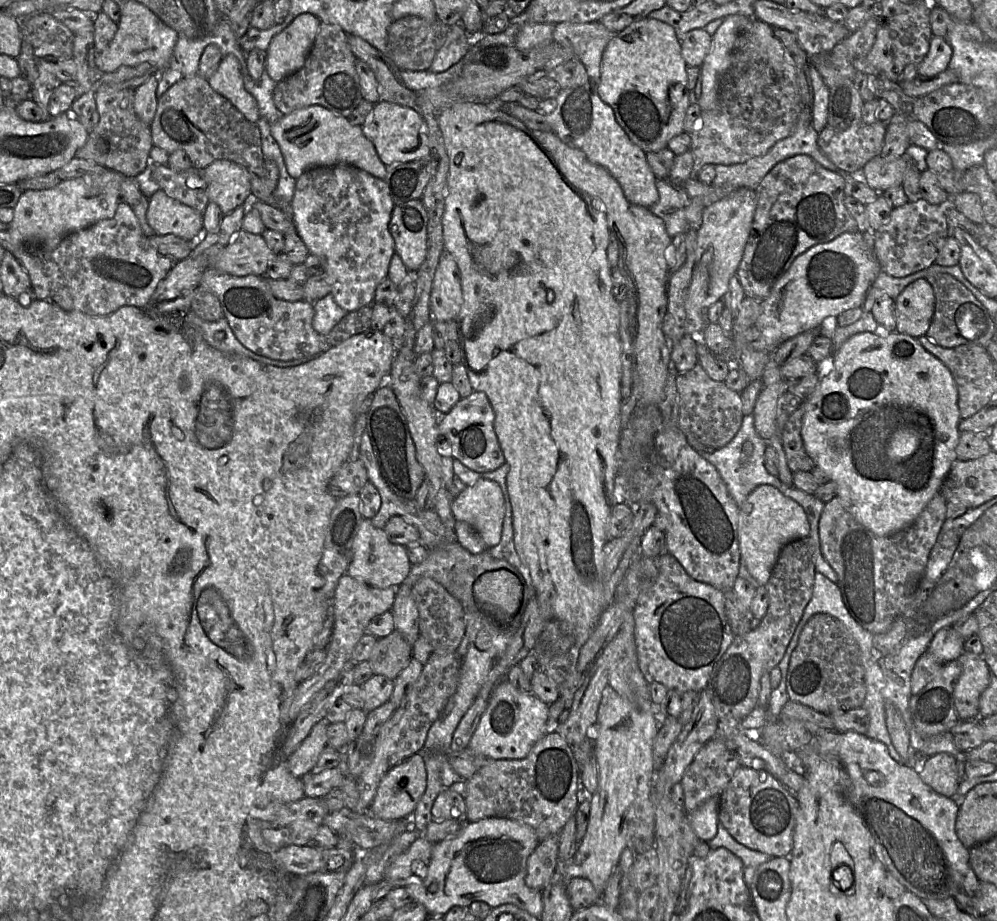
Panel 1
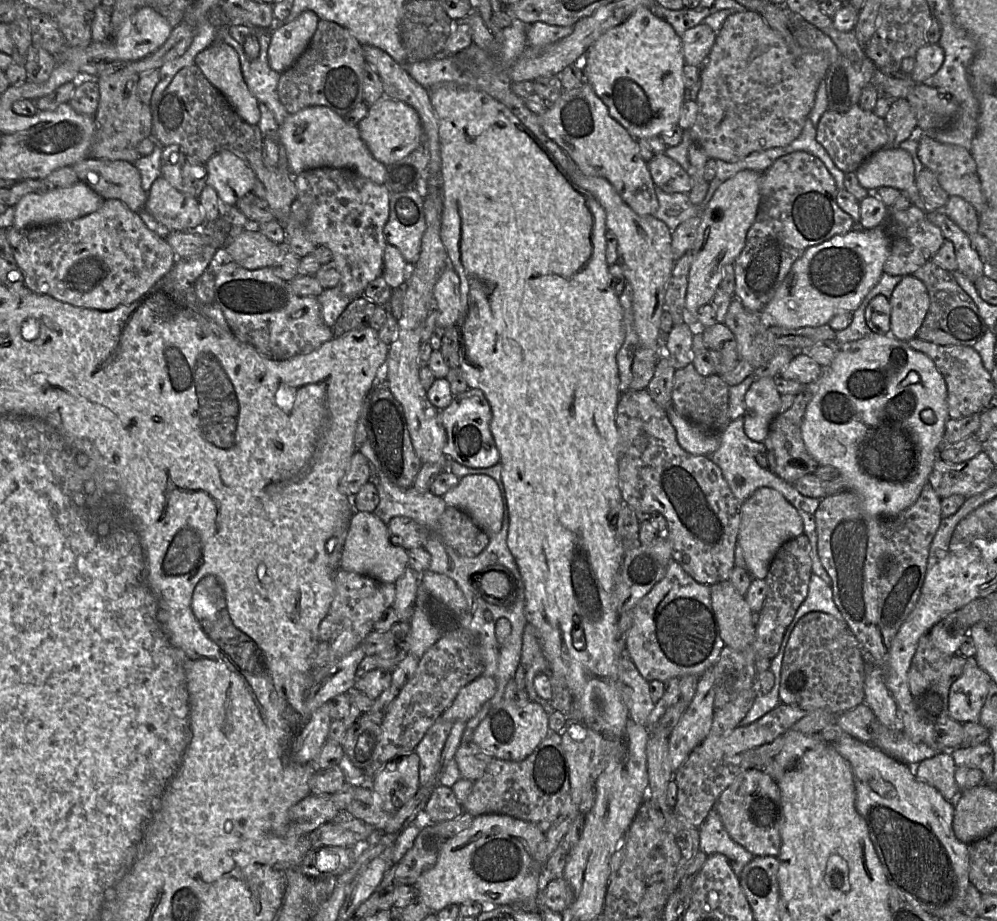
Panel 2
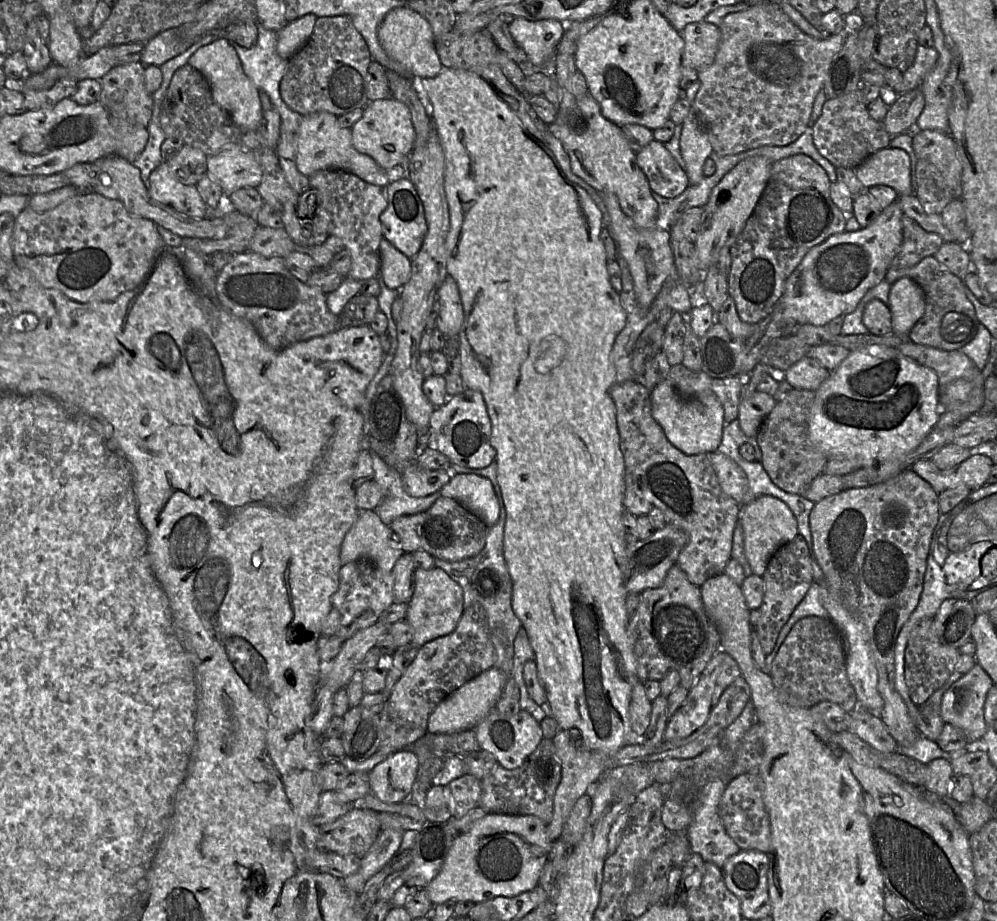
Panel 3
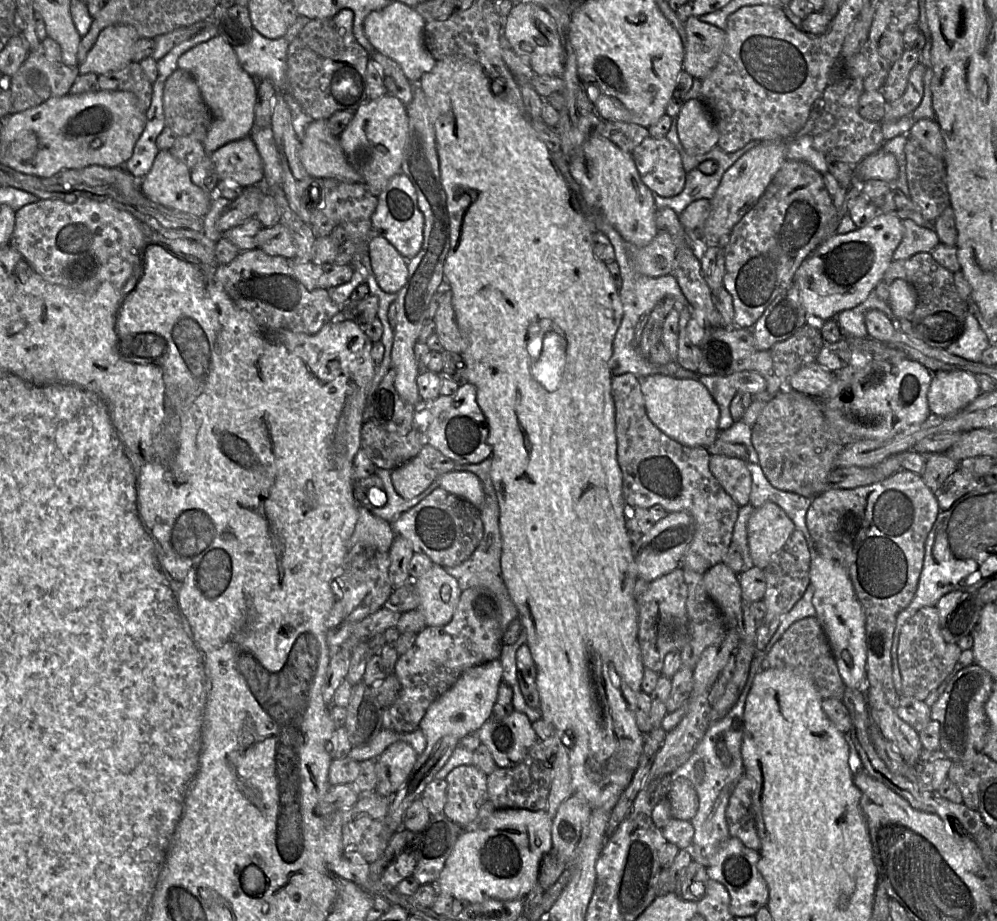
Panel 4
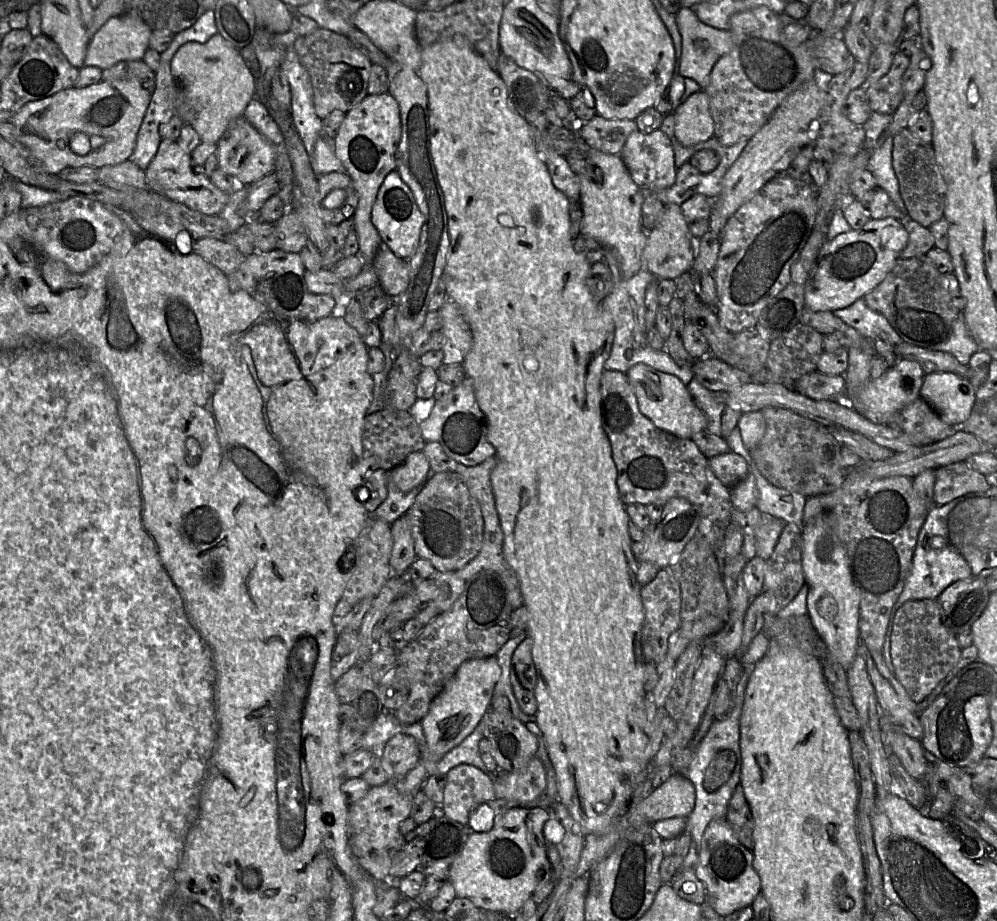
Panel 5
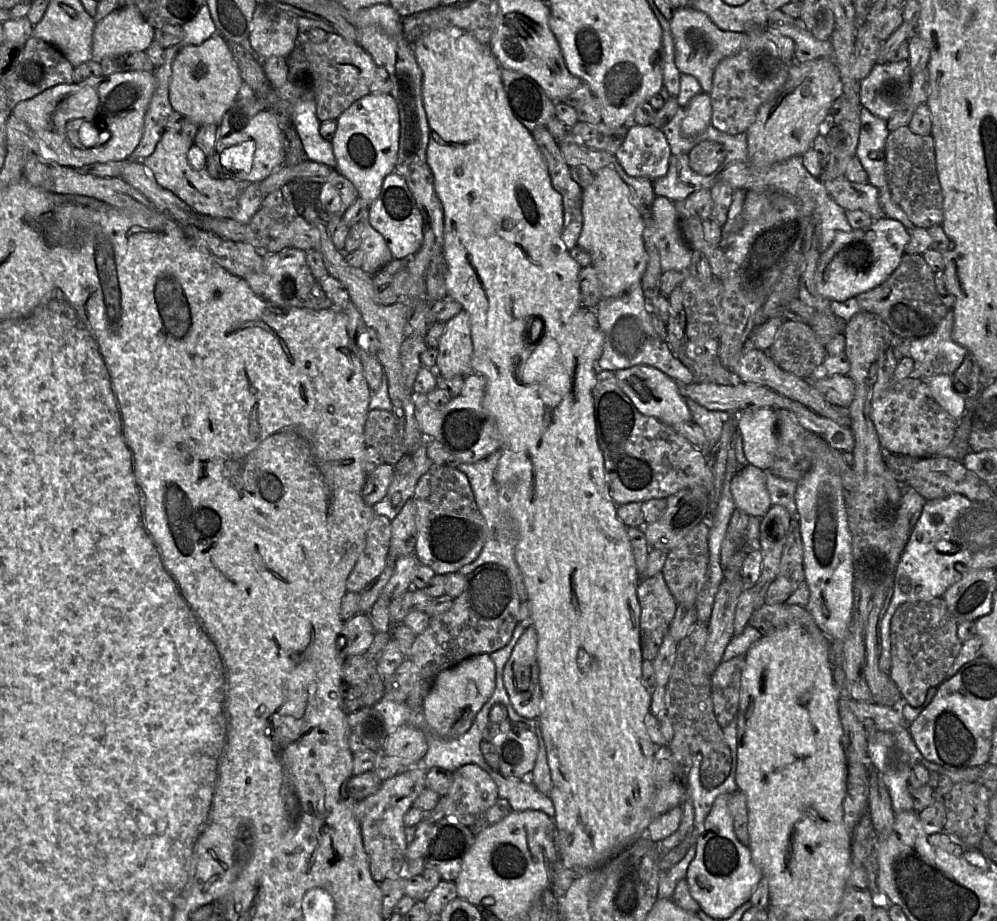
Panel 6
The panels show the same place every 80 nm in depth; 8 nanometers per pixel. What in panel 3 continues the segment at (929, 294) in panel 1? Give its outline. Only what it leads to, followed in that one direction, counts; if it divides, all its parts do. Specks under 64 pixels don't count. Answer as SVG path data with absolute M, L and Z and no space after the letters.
M902 277L891 284L889 292L892 333L909 337L909 333L925 312L925 293L914 280Z

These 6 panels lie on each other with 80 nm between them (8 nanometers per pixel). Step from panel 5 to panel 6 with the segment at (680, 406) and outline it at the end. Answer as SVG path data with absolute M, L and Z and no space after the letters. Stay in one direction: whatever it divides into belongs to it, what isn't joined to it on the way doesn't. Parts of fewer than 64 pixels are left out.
M639 364L614 372L619 387L642 414L654 417L671 427L682 422L692 422L691 411L686 398L680 393L678 383L660 370Z

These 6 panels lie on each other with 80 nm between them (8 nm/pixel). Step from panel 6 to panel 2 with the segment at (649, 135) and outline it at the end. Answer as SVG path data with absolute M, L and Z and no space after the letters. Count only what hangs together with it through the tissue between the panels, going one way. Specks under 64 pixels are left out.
M665 153L654 156L647 162L655 186L664 192L689 194L692 188L688 173Z

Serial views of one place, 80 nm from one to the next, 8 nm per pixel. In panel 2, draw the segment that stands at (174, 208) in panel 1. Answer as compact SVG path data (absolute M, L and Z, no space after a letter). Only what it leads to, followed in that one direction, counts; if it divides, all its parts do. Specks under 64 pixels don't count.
M162 176L152 183L145 208L170 232L197 231L205 223L199 200L178 191Z

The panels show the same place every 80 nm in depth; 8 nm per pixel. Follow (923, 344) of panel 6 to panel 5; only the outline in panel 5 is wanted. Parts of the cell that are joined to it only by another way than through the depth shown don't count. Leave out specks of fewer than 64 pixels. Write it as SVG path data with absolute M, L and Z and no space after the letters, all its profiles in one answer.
M959 312L949 339L943 343L927 348L953 355L960 364L968 365L971 356L980 350L978 343L969 333L963 312Z

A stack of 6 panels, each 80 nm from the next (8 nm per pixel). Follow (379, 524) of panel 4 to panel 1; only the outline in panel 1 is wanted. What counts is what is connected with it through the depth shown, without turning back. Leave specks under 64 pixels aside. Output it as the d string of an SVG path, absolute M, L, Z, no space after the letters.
M363 518L353 542L352 559L347 574L372 587L386 589L400 586L411 568L407 548L390 542L384 529L376 528L371 519Z

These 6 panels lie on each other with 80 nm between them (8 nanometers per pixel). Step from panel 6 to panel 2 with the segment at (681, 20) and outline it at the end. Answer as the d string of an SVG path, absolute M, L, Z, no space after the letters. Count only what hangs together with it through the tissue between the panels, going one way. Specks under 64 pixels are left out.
M705 22L686 30L682 36L685 63L701 68L714 45L716 34Z

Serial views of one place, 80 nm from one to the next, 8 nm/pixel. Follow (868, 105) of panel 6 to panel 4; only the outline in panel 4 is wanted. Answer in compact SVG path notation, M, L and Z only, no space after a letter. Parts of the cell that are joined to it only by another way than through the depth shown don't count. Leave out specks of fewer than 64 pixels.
M905 50L899 60L892 64L880 93L886 104L892 104L904 94L909 74L913 67L920 62L921 52Z

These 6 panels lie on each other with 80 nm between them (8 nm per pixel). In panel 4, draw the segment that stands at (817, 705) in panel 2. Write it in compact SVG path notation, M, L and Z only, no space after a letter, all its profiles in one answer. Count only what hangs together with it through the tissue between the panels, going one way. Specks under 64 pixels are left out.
M805 617L794 622L772 646L762 661L762 669L796 668L805 670L823 699L842 700L846 686L839 674L831 646L816 617Z

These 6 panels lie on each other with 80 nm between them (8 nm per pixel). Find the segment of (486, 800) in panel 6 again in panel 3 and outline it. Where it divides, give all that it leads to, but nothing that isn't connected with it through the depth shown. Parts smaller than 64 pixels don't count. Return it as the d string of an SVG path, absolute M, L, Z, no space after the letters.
M466 773L449 784L451 791L451 818L461 818L469 810L478 807L481 780Z

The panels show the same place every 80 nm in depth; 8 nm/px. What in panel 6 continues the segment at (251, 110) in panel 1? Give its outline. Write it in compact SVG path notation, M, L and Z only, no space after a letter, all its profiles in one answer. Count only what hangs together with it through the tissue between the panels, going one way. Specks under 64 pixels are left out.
M216 32L198 45L187 45L172 62L169 100L174 111L197 126L219 125L237 98L243 79L227 41Z

